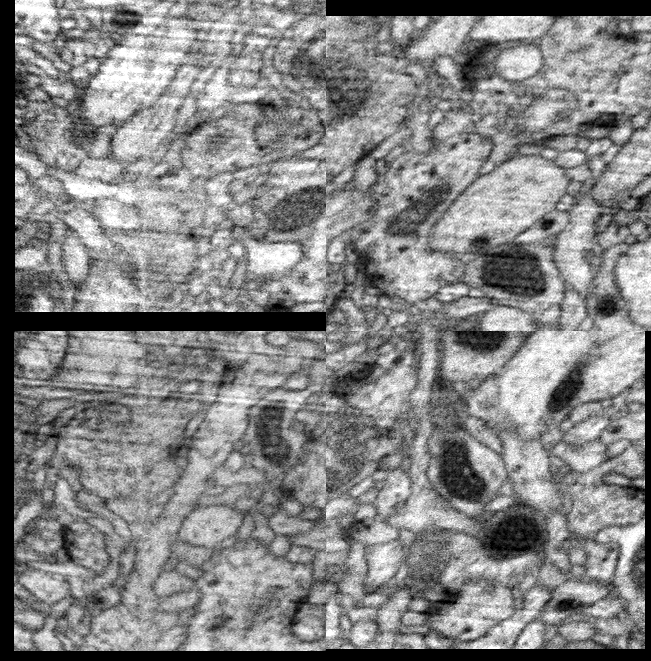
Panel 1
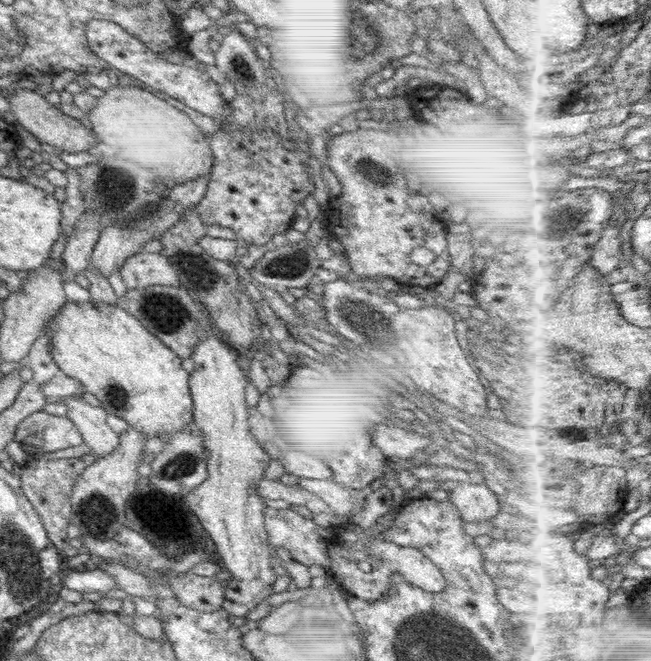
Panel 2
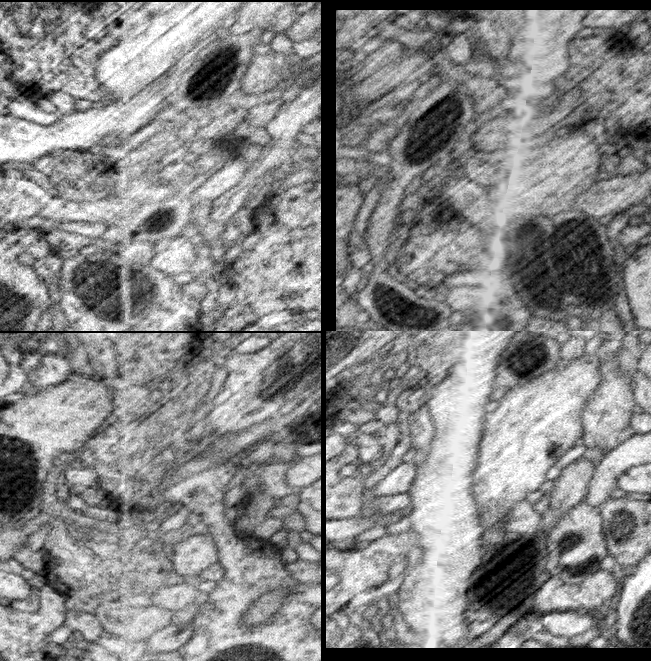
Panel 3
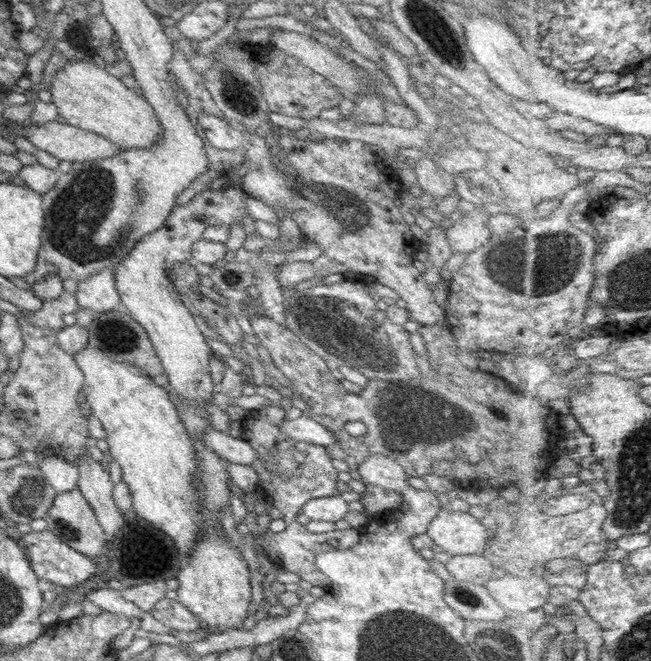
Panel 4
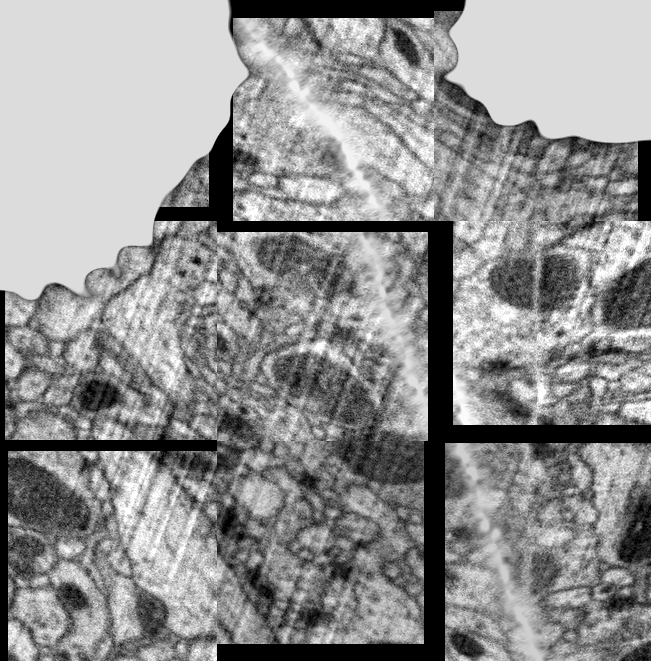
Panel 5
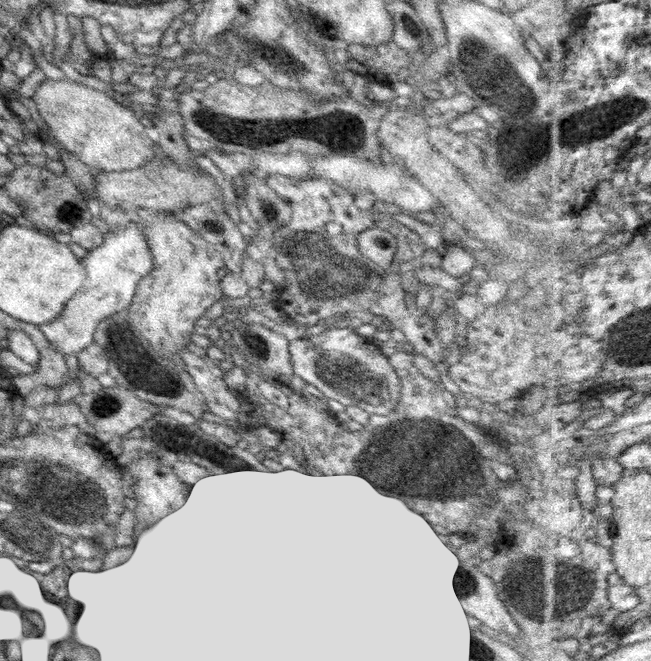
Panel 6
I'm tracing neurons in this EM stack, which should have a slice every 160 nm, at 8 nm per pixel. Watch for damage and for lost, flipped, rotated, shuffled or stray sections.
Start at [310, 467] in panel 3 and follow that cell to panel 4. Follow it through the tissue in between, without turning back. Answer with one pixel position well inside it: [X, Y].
[302, 429]

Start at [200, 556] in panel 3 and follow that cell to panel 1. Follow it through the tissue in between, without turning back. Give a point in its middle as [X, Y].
[206, 526]

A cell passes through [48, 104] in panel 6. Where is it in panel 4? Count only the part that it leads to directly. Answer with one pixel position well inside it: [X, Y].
[86, 98]

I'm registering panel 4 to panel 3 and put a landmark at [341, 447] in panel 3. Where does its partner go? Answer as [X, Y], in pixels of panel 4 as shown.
[316, 428]

